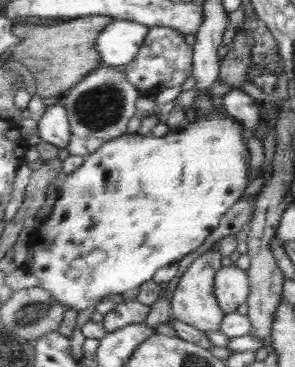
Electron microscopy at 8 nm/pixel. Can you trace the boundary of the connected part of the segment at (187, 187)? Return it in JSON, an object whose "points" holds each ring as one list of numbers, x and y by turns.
{"points":[[216,112,216,114,208,114,208,116,195,116,193,122,185,122,178,131,168,132,167,135,162,137,126,132,124,135,106,143,98,152,88,155,84,164,67,177,53,212,38,230,41,236,40,241,29,249,33,253,33,261,29,270,39,279,37,287,50,292,55,300,79,314,84,310,88,310,88,308,98,306,100,302,104,302,112,294,124,296,133,292,133,290,140,289,142,284,153,280,156,272,161,268,166,268,166,266,175,263,178,264,179,261,182,263,182,258,188,252,194,255,194,250,196,248,200,249,200,246,206,242,210,232,220,224,220,218,242,196,242,192,248,186,246,184,248,150,246,150,244,138,242,138,242,131,244,131,244,126,236,118]]}

